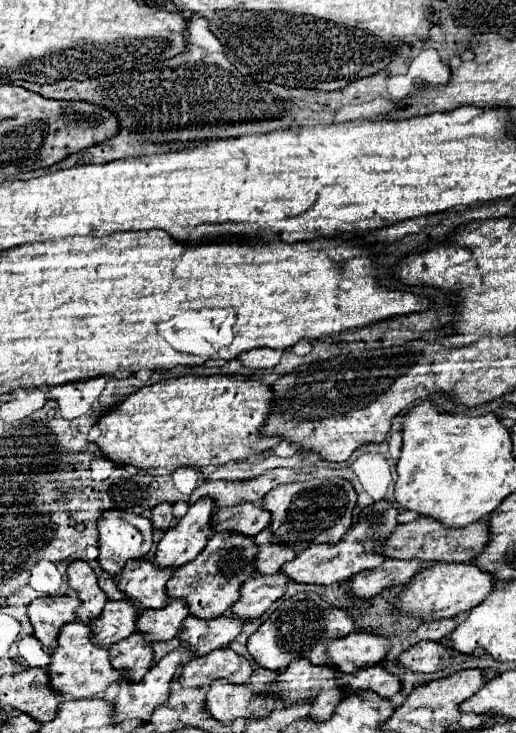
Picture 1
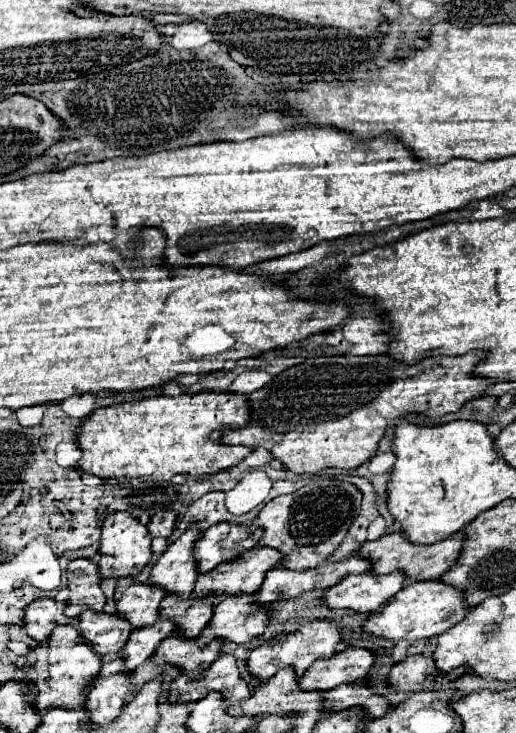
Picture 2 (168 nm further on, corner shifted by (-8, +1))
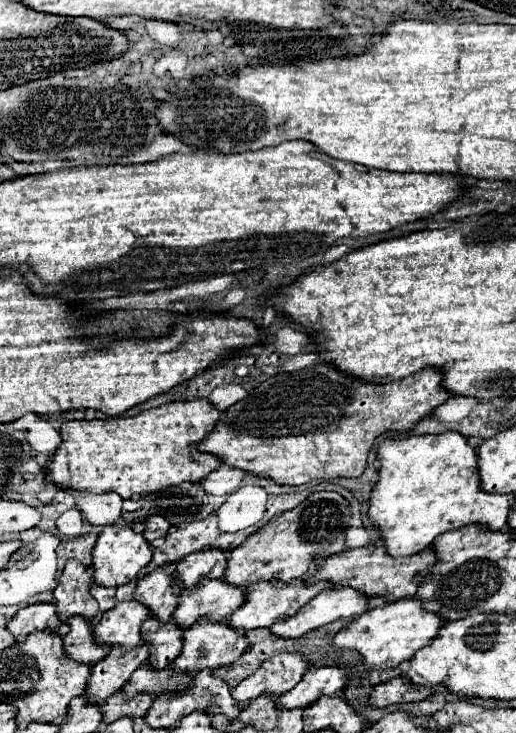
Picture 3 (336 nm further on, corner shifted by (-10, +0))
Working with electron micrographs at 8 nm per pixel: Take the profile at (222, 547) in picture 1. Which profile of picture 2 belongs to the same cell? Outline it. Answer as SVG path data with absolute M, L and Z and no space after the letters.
M169 592L167 598L161 602L161 618L173 618L173 622L177 622L177 628L181 628L185 636L197 638L211 622L213 606L217 606L221 600L223 596L219 594L181 598Z

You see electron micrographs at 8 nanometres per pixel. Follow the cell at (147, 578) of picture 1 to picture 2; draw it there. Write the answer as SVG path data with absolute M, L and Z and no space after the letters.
M131 580L127 586L121 584L115 590L117 614L127 618L133 628L151 626L159 620L159 604L165 598L165 590L153 584L141 584Z

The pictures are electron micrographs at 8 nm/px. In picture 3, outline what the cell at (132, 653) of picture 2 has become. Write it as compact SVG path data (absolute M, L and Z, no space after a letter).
M139 645L131 651L111 651L105 659L101 659L91 669L91 677L87 681L85 699L91 705L103 703L107 697L123 689L123 683L131 677L131 673L147 661L149 647Z

